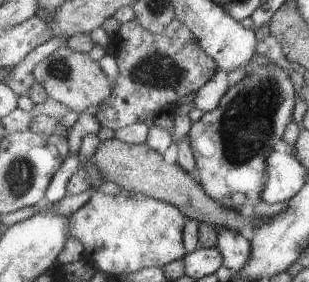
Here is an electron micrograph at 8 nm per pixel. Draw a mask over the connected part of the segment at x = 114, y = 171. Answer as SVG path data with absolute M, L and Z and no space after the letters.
M117 138L112 139L112 141L101 143L99 150L90 160L102 169L106 182L115 182L122 189L129 190L135 195L142 194L176 205L188 219L201 223L209 222L220 228L226 227L226 229L234 229L240 233L248 226L252 226L254 230L260 229L274 219L274 217L256 217L253 212L250 212L250 209L232 209L232 207L224 205L222 201L218 201L216 197L212 197L206 191L206 187L198 179L198 175L190 173L179 162L168 163L163 152L152 144L135 145Z

